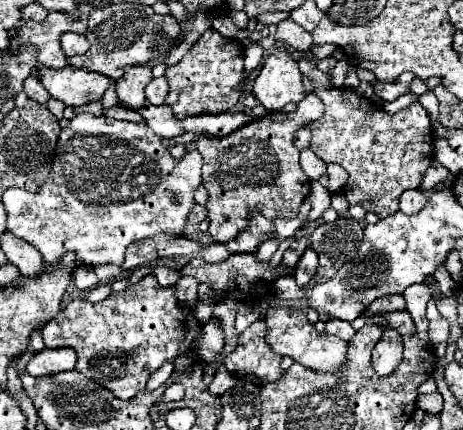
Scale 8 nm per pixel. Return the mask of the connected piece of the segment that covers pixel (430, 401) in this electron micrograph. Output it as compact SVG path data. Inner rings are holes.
M441 393L419 395L417 397L417 407L421 407L427 413L441 413L441 409L443 409L443 397L441 397Z

